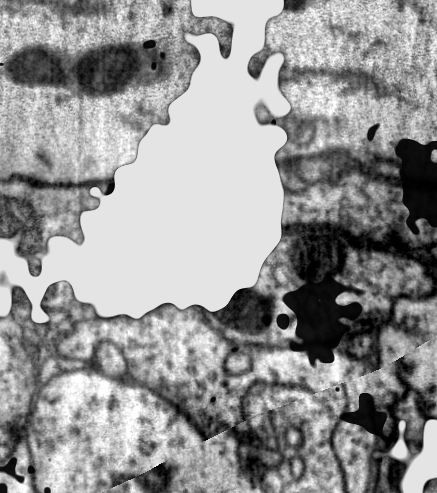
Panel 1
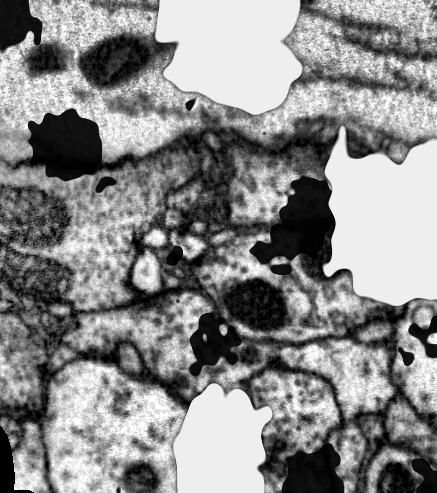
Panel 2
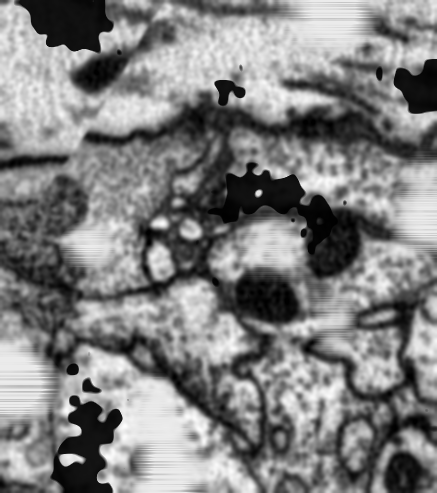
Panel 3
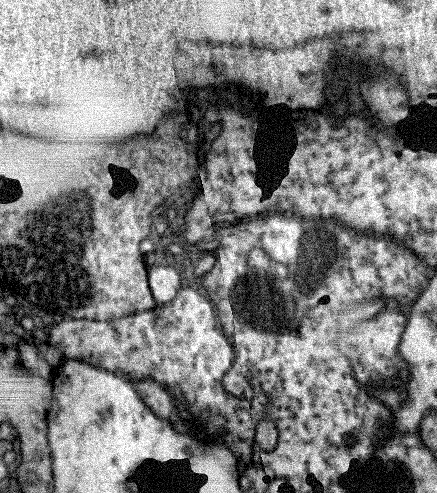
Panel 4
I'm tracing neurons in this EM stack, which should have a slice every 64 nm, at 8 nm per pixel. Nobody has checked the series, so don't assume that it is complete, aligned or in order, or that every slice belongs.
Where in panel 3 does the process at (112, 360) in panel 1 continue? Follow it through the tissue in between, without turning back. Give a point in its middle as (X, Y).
(147, 360)

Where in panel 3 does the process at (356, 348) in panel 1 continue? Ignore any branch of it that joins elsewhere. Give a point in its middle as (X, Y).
(384, 316)

